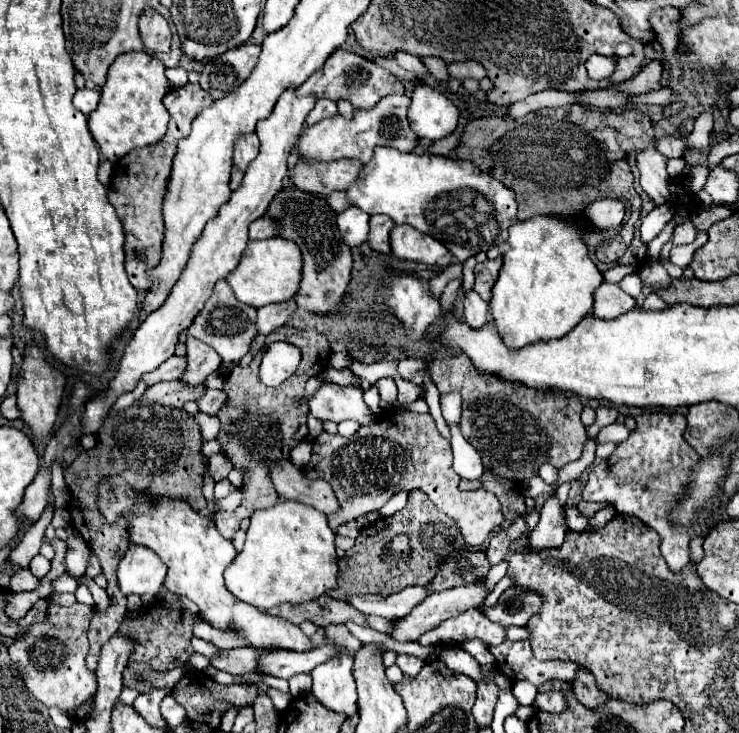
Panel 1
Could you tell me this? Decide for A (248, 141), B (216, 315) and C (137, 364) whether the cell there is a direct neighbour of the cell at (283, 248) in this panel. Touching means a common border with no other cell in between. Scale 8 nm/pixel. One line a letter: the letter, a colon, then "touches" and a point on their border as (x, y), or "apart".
A: apart
B: touches (236, 297)
C: touches (239, 260)

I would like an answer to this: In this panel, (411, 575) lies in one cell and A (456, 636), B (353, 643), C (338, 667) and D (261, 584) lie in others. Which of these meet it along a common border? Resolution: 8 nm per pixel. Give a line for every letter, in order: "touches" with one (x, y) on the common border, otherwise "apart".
A: apart
B: apart
C: apart
D: touches (337, 577)

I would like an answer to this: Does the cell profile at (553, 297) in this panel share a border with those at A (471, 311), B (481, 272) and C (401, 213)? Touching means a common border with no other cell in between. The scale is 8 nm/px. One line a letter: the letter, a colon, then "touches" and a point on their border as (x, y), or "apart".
A: touches (488, 310)
B: touches (496, 279)
C: touches (508, 230)

